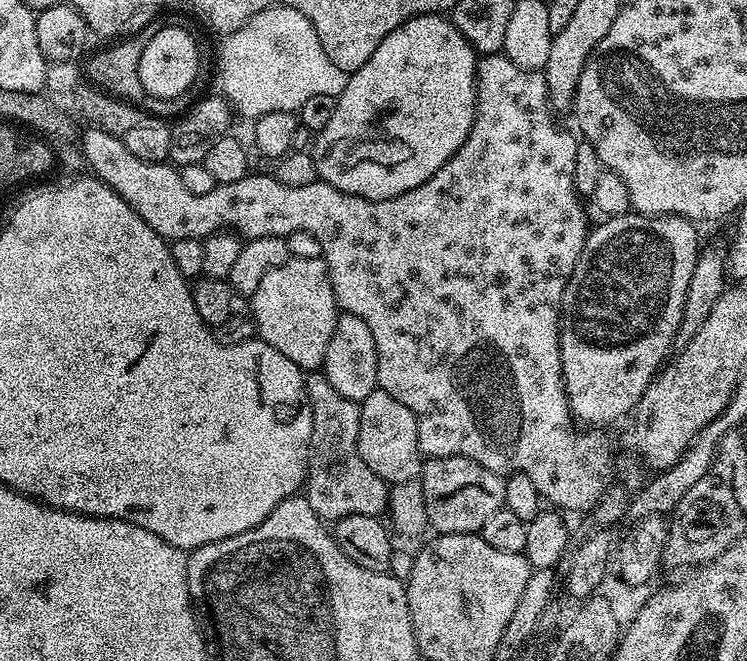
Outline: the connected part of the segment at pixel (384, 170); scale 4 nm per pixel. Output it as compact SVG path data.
M433 14L405 20L404 25L398 30L394 30L380 43L372 56L357 72L349 75L346 90L342 90L342 94L336 97L334 114L331 116L330 122L326 122L326 126L322 126L322 130L315 133L310 151L314 158L317 177L323 183L334 186L346 194L361 196L367 200L389 200L398 194L406 194L406 190L414 190L414 186L422 186L422 182L426 182L426 178L438 174L438 170L442 170L442 166L446 166L446 162L450 162L452 155L460 149L462 142L466 142L466 138L470 134L470 128L476 117L477 59L478 54L470 46L470 42L466 42L462 33L452 25L451 19L440 14Z

